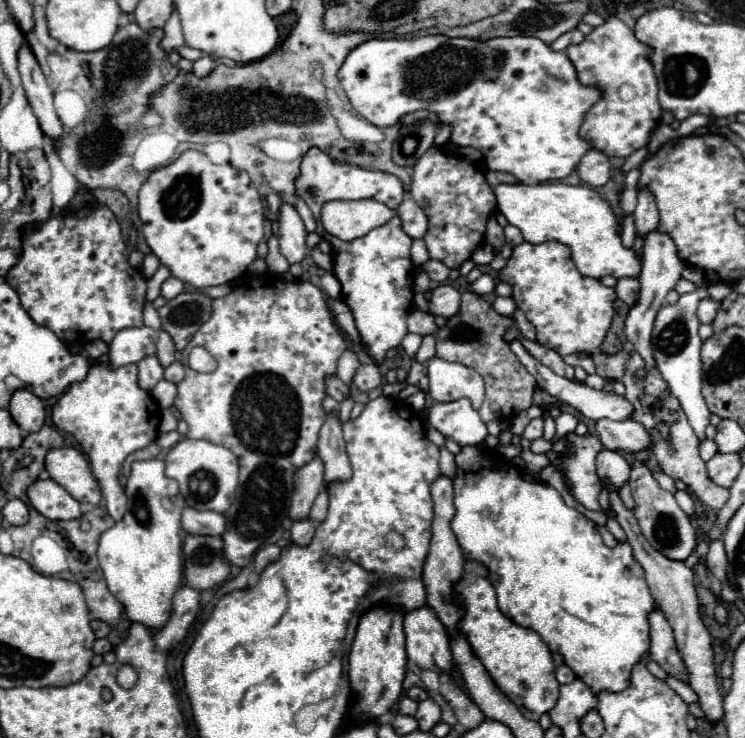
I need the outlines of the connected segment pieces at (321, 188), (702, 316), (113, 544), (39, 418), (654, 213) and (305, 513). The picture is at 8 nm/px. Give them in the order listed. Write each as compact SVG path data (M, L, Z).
M317 147L309 149L309 153L301 161L301 175L297 181L297 195L307 201L315 221L319 223L319 213L323 203L333 199L375 199L379 203L385 203L389 209L397 209L403 201L403 189L401 181L395 175L383 173L383 171L367 171L355 165L343 165L337 161L331 161L329 155L319 151Z
M707 299L707 301L701 301L699 303L699 309L697 309L697 317L701 323L713 323L715 315L717 315L717 309L719 309L719 303L713 301L713 299Z
M161 459L135 461L125 485L129 499L123 521L115 523L101 535L99 565L107 579L107 587L123 601L127 617L149 629L159 629L171 615L171 597L183 577L181 555L181 511L185 499L175 479L165 477Z
M17 389L11 397L9 403L9 413L13 421L25 431L25 433L35 433L43 427L45 423L45 407L39 397L35 397L27 389Z
M641 189L637 197L639 197L639 203L637 203L637 209L633 213L635 231L637 231L639 237L647 237L651 231L657 229L659 211L657 211L657 205L655 205L655 197L651 195L649 189Z
M315 457L311 463L307 463L303 469L295 473L295 489L289 507L289 517L293 521L309 517L309 509L321 487L323 487L323 463L319 461L319 457Z

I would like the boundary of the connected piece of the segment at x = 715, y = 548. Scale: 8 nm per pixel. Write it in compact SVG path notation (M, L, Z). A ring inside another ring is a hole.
M711 541L709 551L707 551L707 555L705 555L705 563L707 563L707 569L709 569L721 583L727 583L727 573L725 573L727 557L725 557L725 549L723 549L723 543L721 543L721 541Z

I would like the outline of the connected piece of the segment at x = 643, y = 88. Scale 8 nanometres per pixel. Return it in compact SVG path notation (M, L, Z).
M611 15L601 27L595 27L583 43L569 45L565 53L571 59L579 81L601 91L601 100L587 111L579 135L607 157L629 157L633 151L645 147L661 117L651 47L637 41L633 29Z

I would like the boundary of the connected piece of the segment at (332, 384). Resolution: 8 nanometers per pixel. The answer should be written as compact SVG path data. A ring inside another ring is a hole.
M337 375L333 377L327 377L327 393L335 399L335 401L343 401L351 395L351 389L349 385L345 385Z

